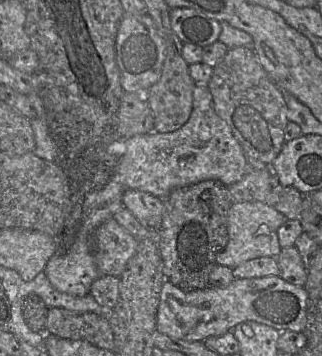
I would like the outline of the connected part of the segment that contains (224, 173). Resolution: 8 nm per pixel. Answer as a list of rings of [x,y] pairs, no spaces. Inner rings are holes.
[[[201,84],[194,88],[191,115],[178,130],[113,139],[125,142],[125,154],[119,159],[109,182],[87,193],[82,205],[76,195],[73,197],[73,208],[64,230],[56,237],[58,250],[44,268],[49,282],[59,292],[79,297],[89,294],[92,283],[101,275],[93,255],[93,233],[123,208],[122,197],[126,190],[135,189],[166,199],[175,189],[206,180],[217,180],[229,187],[255,170],[247,162],[228,124],[216,114],[208,87]]]

